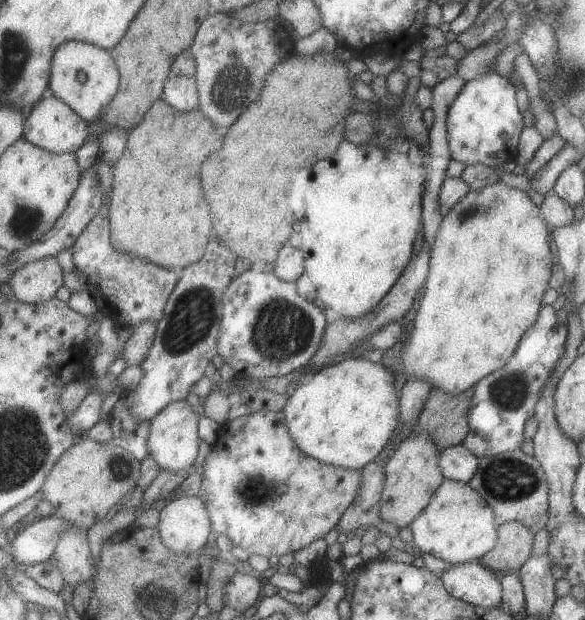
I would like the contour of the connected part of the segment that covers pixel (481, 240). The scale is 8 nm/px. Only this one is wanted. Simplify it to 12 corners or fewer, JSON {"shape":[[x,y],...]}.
{"shape":[[501,180],[441,222],[399,371],[449,395],[537,321],[550,232]]}

